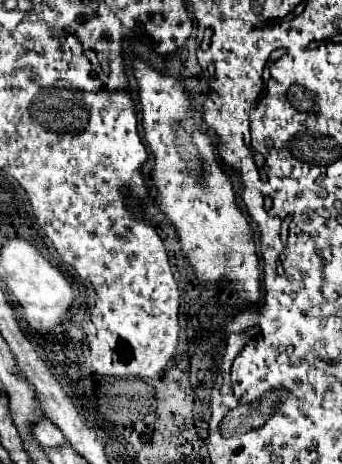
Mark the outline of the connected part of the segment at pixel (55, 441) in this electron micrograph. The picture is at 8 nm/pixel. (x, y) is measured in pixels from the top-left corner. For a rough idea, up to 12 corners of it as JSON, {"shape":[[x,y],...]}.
{"shape":[[49,419],[35,425],[43,447],[67,445],[63,433]]}

